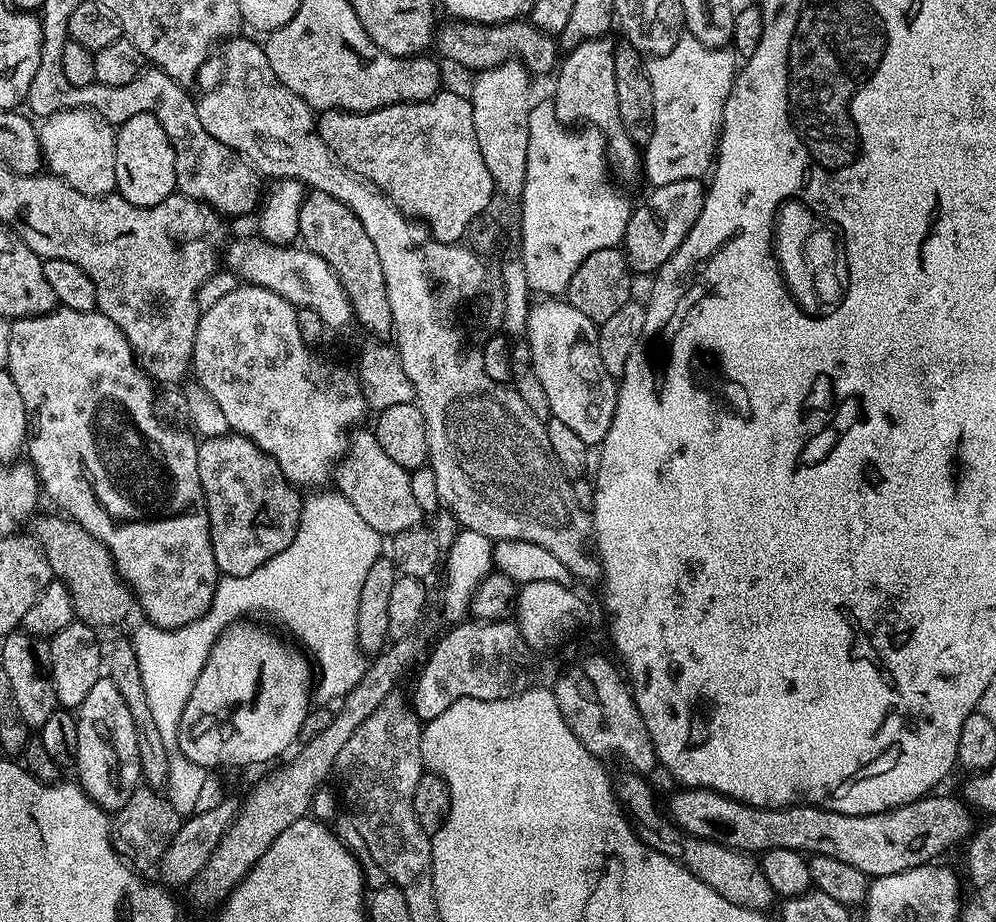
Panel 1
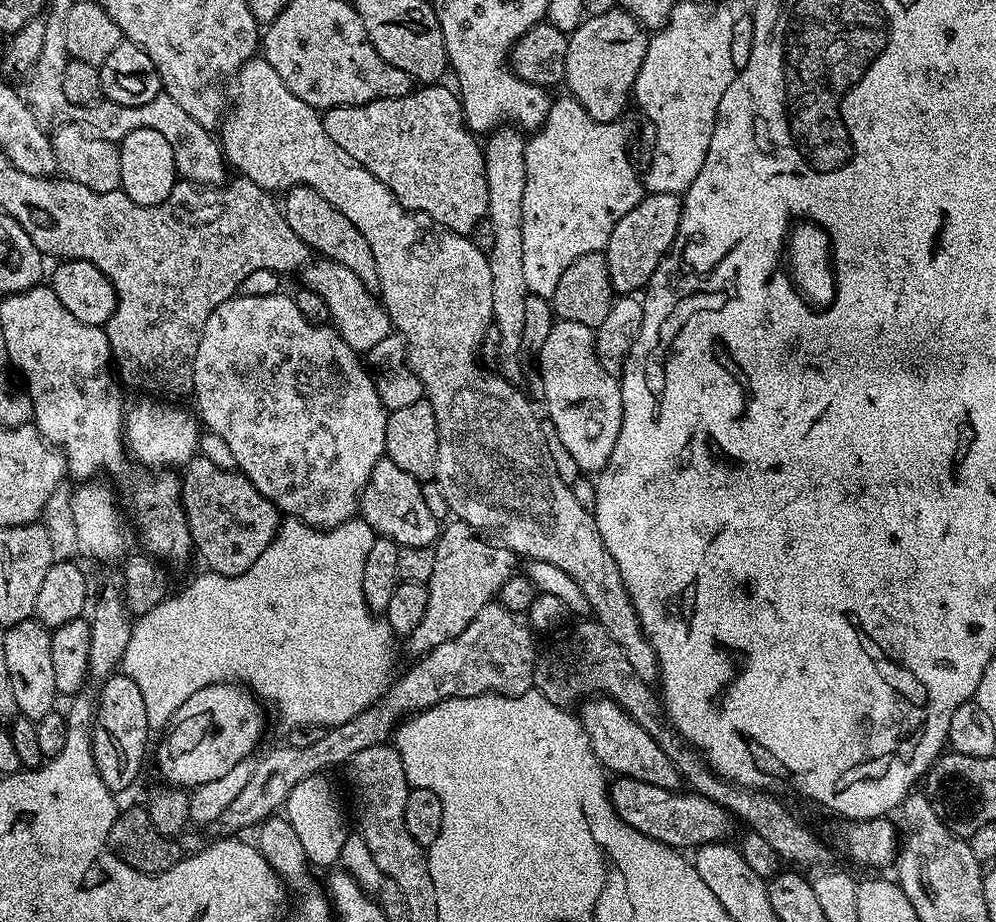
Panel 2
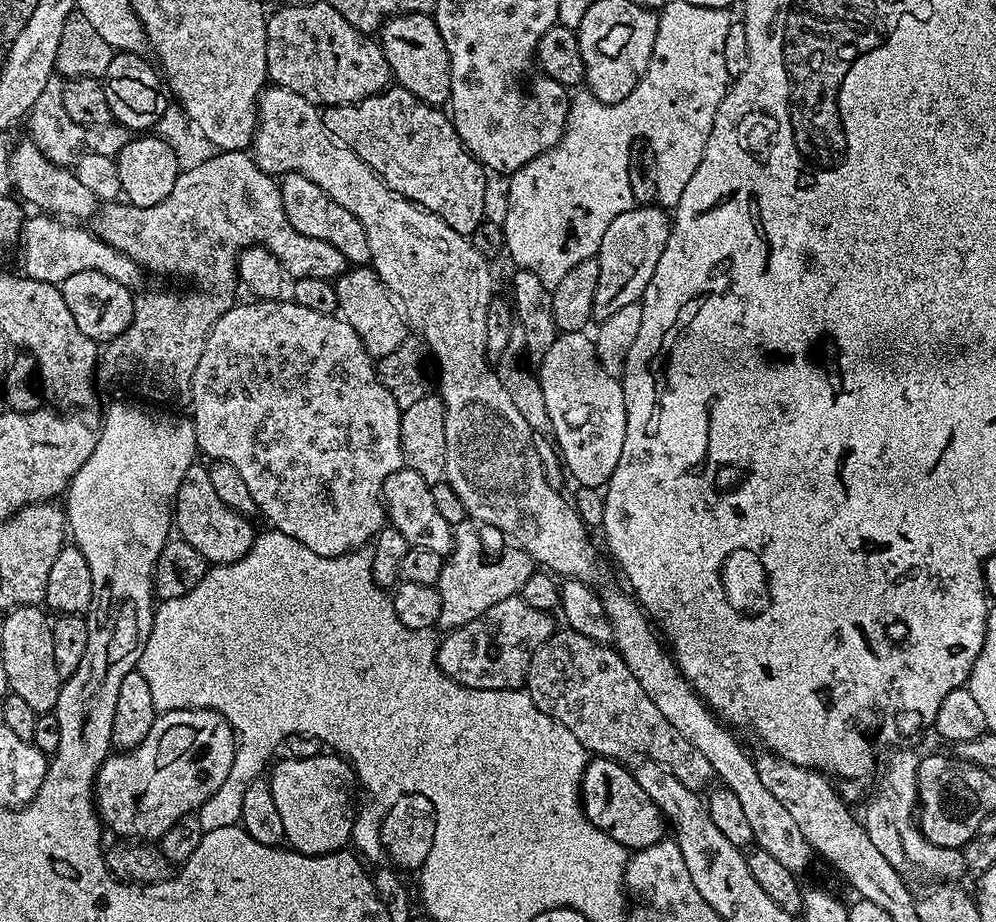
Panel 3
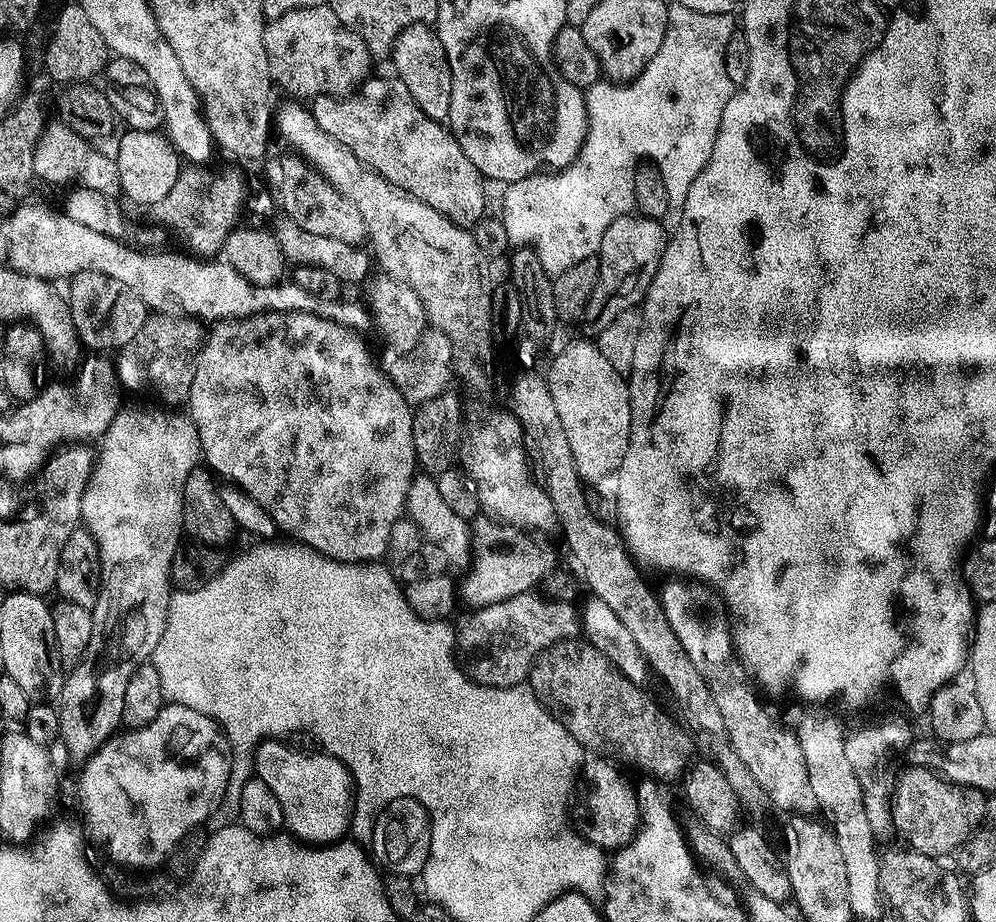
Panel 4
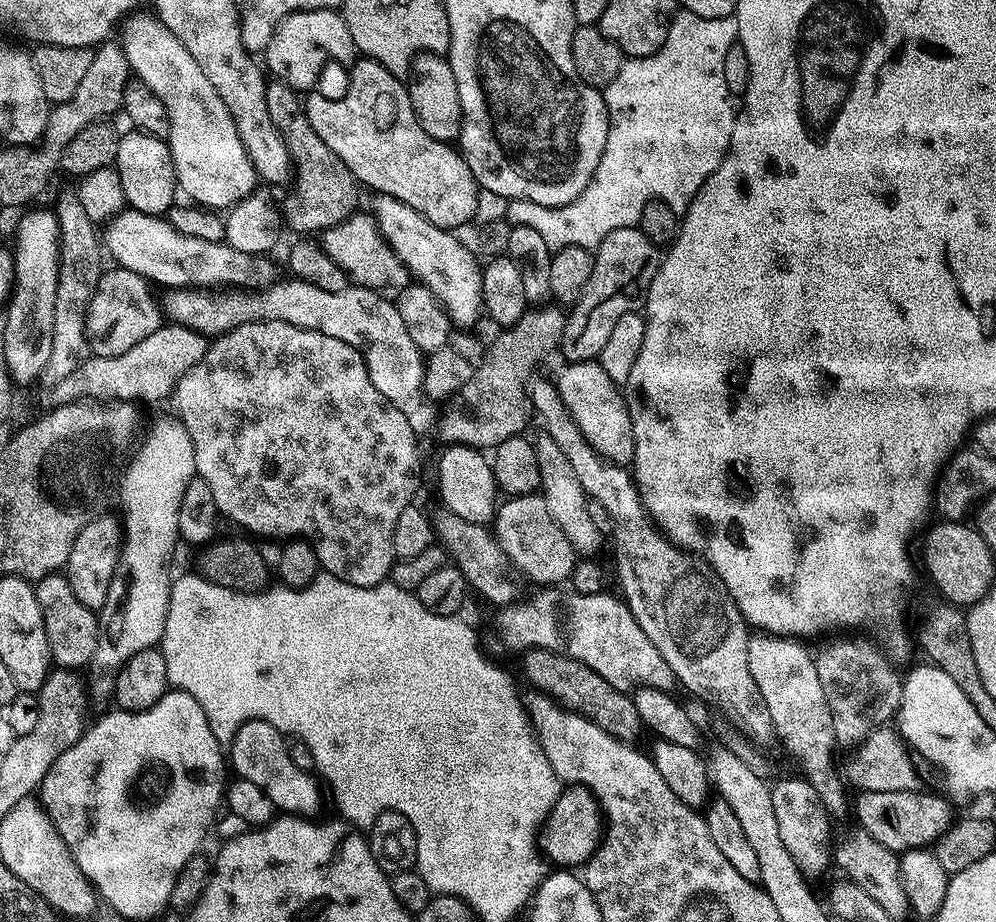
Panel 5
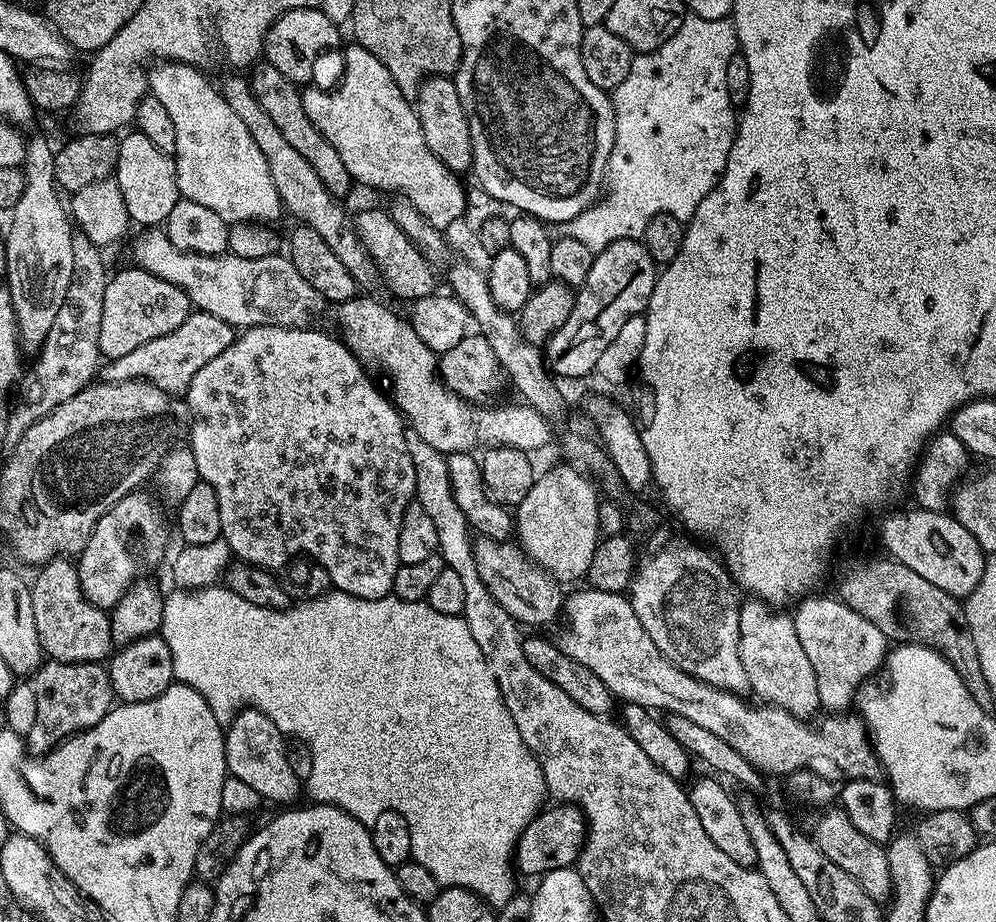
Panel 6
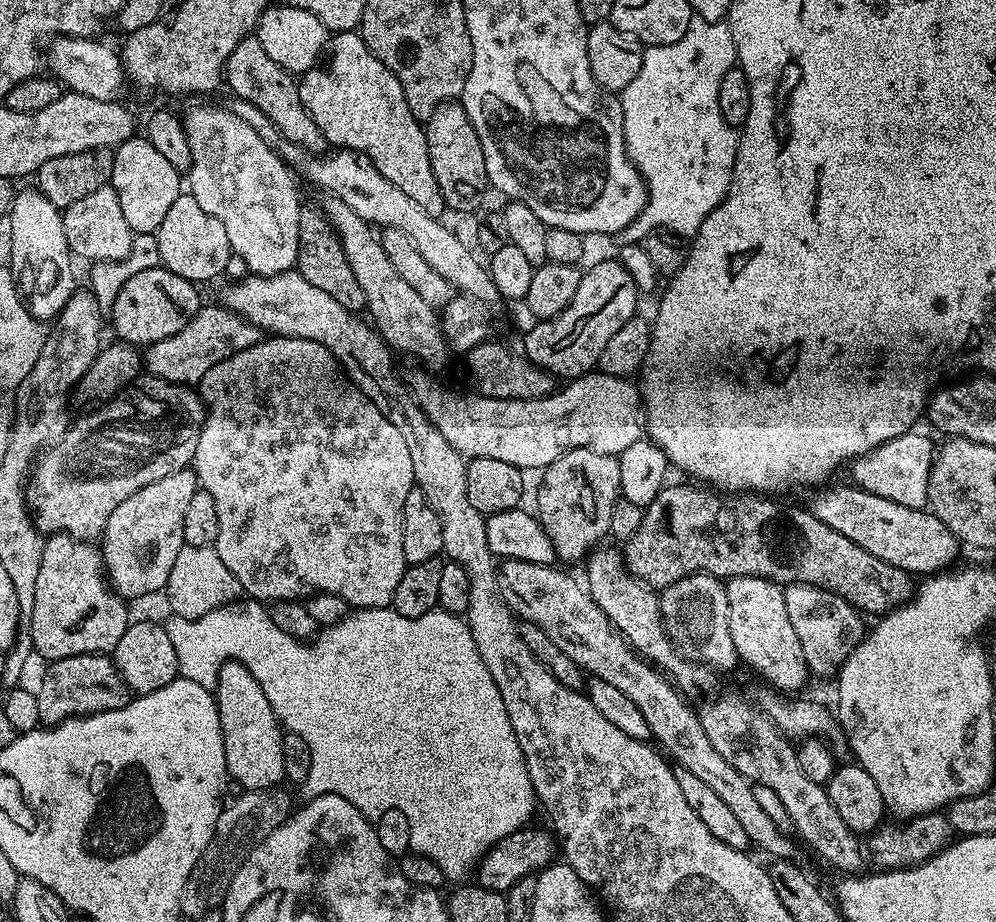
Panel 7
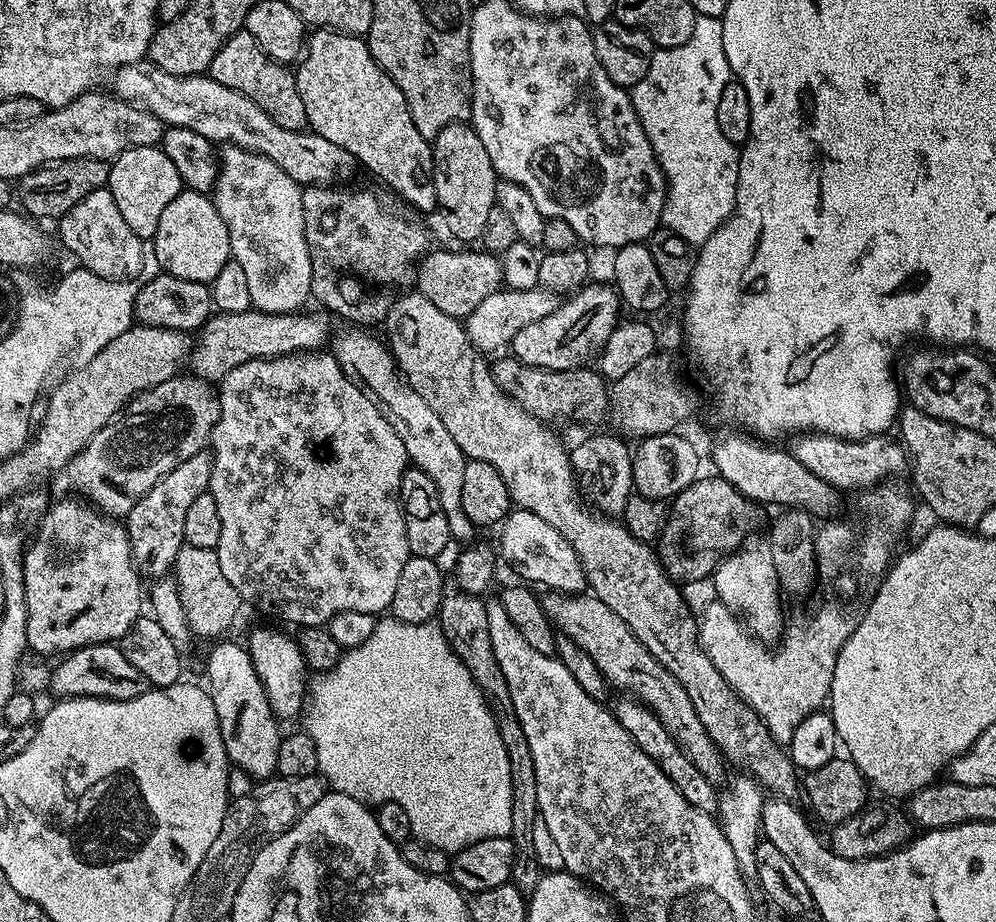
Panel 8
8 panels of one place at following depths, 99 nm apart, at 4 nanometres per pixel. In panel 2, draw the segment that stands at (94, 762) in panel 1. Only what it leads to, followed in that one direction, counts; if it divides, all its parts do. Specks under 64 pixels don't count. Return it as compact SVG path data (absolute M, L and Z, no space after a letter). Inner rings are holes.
M117 670L103 684L104 689L98 695L96 722L92 726L92 753L102 782L106 782L112 793L121 794L140 776L150 729L146 722L146 705L142 703L142 693L134 678Z

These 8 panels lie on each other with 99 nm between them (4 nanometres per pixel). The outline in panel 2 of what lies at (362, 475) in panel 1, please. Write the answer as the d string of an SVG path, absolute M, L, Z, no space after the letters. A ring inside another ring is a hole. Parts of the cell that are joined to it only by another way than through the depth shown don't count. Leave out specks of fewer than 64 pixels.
M387 458L379 460L360 495L359 515L370 525L373 532L388 537L401 548L406 546L431 548L440 536L442 524L430 514L421 485L421 481L406 474L406 470L394 466L392 460Z

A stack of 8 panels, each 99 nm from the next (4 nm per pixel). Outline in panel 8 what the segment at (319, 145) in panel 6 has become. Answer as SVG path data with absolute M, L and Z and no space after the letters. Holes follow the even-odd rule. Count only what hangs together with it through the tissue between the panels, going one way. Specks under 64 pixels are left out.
M249 32L234 33L214 54L207 70L207 75L214 78L214 82L222 82L230 90L238 90L238 94L246 94L254 106L266 110L278 126L286 126L286 130L305 131L308 128L306 108L302 106L302 98L298 94L296 77L291 67L271 60L254 42Z

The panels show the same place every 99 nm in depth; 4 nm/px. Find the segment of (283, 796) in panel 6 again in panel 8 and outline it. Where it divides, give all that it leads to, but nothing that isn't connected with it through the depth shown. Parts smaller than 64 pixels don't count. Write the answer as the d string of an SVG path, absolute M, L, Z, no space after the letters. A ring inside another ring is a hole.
M220 638L208 652L208 681L206 687L212 696L226 746L229 765L235 766L257 781L263 782L276 772L278 746L282 729L269 706L268 696L254 670L247 647L243 643Z

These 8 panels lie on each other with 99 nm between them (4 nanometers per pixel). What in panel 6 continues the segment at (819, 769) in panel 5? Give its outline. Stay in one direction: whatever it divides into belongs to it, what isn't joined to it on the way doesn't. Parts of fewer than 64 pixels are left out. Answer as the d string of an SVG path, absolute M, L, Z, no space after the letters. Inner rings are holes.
M748 598L740 605L738 618L738 654L746 669L749 689L761 696L761 701L786 710L791 716L812 718L821 711L818 682L814 682L814 666L798 642L798 630L791 615L779 616L775 607L759 598Z

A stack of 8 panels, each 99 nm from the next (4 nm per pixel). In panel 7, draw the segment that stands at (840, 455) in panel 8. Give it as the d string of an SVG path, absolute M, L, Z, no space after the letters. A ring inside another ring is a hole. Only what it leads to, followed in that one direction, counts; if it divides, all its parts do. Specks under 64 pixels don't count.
M917 430L903 432L898 438L892 438L873 452L860 456L851 461L851 483L857 488L866 490L870 494L878 494L878 498L890 498L890 502L898 502L907 508L924 508L928 504L928 476L932 473L932 461L934 459L934 444L928 436L923 436Z

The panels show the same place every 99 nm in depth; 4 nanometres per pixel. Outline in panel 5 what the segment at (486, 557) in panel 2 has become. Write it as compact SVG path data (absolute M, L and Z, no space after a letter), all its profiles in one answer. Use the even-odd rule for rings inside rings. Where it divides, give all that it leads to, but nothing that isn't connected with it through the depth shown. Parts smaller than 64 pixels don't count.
M543 495L514 496L505 501L505 504L503 501L497 507L494 517L494 535L504 551L505 561L513 569L516 567L526 579L540 584L536 586L560 586L563 580L565 583L577 564L578 554L554 518L550 518L550 510Z

